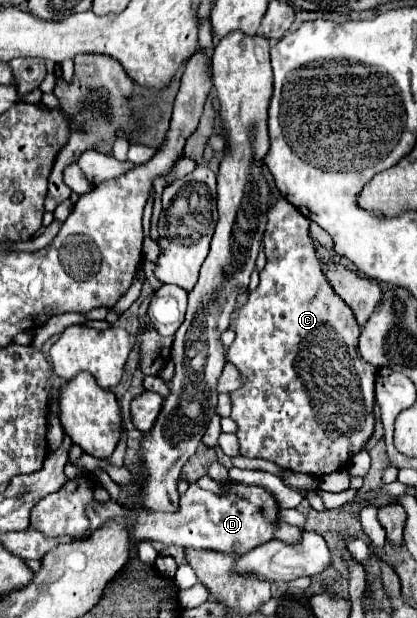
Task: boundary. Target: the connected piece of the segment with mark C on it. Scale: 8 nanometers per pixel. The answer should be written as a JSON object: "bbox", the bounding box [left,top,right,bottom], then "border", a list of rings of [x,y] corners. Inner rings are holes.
{"bbox":[227,199,377,477],"border":[[[279,199],[269,209],[263,247],[267,265],[259,273],[261,283],[249,293],[247,303],[237,311],[233,329],[237,333],[227,351],[227,359],[245,375],[245,385],[231,393],[231,419],[237,423],[239,455],[267,459],[275,465],[323,477],[345,469],[355,453],[371,439],[375,429],[375,375],[377,369],[359,355],[359,325],[353,311],[339,299],[323,275],[323,265],[315,255],[309,235],[309,219],[287,199]]]}

